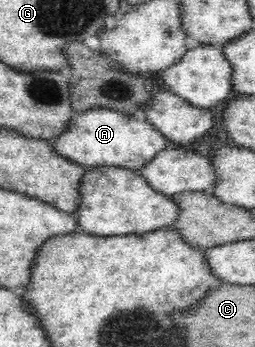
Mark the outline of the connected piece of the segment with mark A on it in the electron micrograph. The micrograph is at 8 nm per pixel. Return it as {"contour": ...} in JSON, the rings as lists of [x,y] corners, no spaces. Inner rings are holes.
{"contour":[[[93,107],[86,112],[80,112],[76,118],[72,116],[66,130],[50,139],[52,149],[57,155],[60,155],[77,165],[84,167],[84,172],[98,166],[122,167],[127,169],[140,170],[146,166],[158,152],[167,148],[166,139],[162,133],[154,128],[151,122],[146,118],[134,116],[121,112],[116,112],[108,107]]]}

